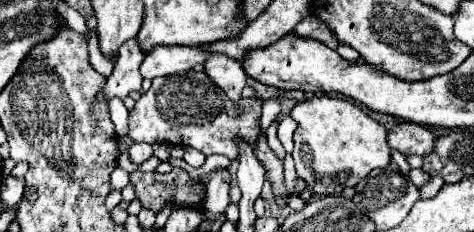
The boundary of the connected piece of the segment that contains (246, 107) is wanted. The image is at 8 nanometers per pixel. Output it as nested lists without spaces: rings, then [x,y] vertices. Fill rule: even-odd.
[[[190,69],[188,73],[178,73],[178,75],[166,75],[166,77],[156,77],[152,79],[152,87],[136,101],[136,107],[130,111],[130,133],[128,137],[134,143],[160,143],[160,145],[184,145],[184,147],[194,147],[204,155],[226,155],[228,159],[238,159],[236,143],[232,141],[236,135],[248,139],[248,143],[254,147],[254,137],[258,133],[256,125],[260,119],[262,111],[262,101],[248,97],[242,99],[240,103],[228,101],[212,81],[208,81],[206,73],[198,73]]]

